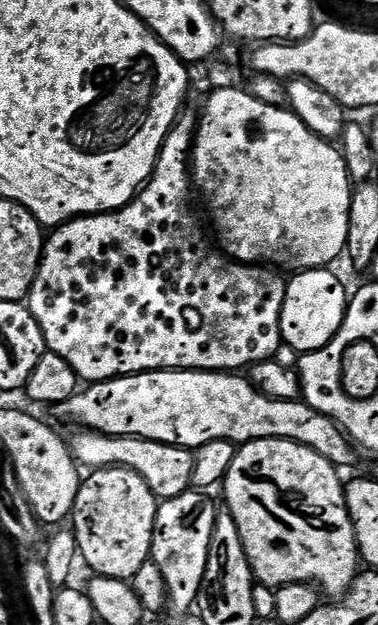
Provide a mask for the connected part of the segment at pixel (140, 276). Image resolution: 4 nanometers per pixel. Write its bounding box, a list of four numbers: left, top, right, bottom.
[28,111,287,383]

